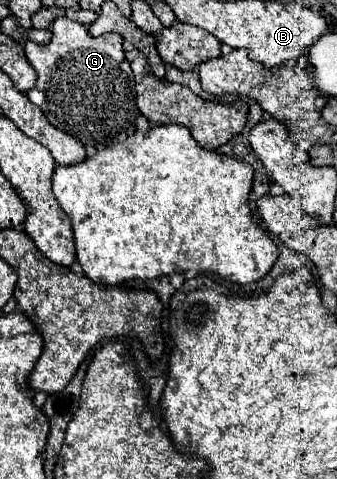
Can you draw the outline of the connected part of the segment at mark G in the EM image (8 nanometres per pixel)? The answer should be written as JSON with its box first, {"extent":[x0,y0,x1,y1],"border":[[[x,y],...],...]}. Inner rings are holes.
{"extent":[25,17,141,149],"border":[[[59,17],[51,25],[53,39],[47,45],[39,45],[35,41],[25,43],[25,55],[31,67],[37,73],[37,83],[33,89],[27,91],[31,103],[35,103],[51,125],[69,133],[71,137],[79,139],[83,145],[93,145],[95,149],[103,149],[111,143],[123,141],[135,133],[135,121],[141,115],[135,105],[135,87],[133,87],[133,73],[123,53],[123,37],[119,33],[105,33],[103,37],[91,37],[87,27]]]}

